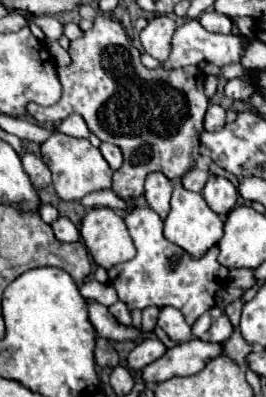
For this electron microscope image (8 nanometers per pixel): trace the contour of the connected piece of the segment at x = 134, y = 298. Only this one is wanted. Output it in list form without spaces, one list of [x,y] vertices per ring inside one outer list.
[[[138,206],[124,218],[128,232],[136,246],[136,256],[130,262],[114,266],[108,274],[116,274],[112,284],[120,296],[120,300],[132,308],[146,308],[146,306],[174,306],[178,308],[186,322],[192,326],[208,308],[216,304],[216,292],[222,290],[228,282],[228,268],[218,262],[218,246],[212,246],[204,256],[194,258],[188,256],[180,246],[172,244],[162,234],[162,218],[152,212],[148,206]]]

